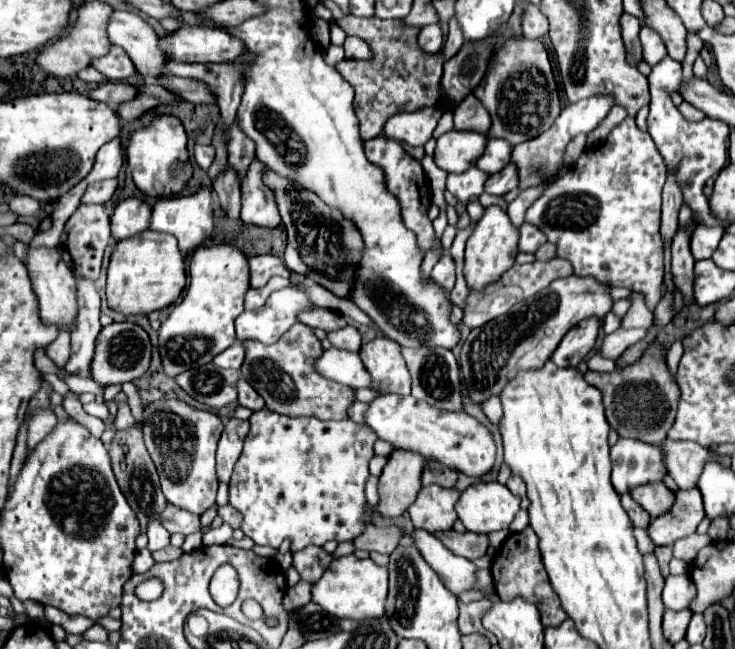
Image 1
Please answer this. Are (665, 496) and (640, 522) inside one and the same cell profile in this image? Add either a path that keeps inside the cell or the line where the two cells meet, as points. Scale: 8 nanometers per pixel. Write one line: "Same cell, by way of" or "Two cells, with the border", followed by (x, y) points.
Two cells, with the border (630, 493), (633, 497), (633, 500), (635, 500), (635, 502), (637, 502), (639, 506), (642, 506), (647, 512), (649, 512), (652, 519)

